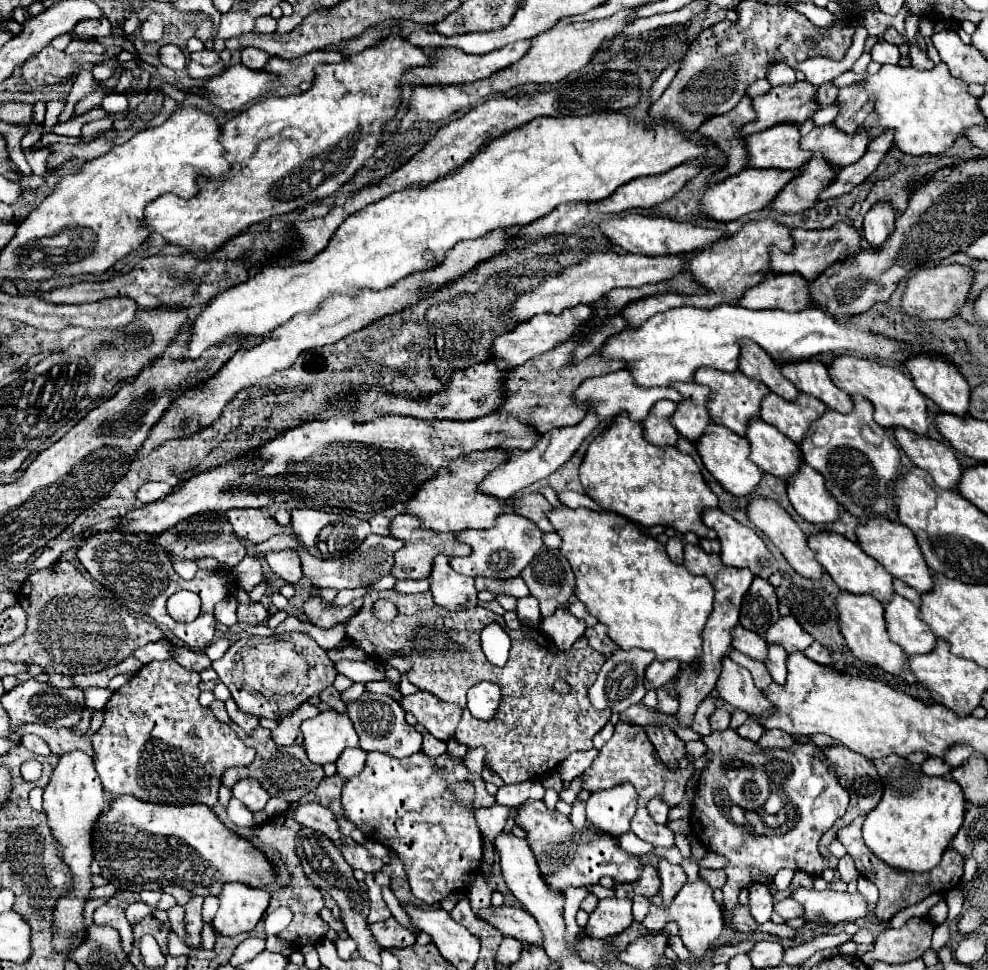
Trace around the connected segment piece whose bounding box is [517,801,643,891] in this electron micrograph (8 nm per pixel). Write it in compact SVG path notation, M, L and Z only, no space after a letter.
M527 801L517 807L517 825L527 831L527 841L539 861L543 879L555 889L563 891L565 887L583 887L595 885L601 877L613 877L617 883L631 883L641 875L643 863L623 849L619 849L617 839L601 835L597 829L591 831L591 825L577 831L567 815L549 811L543 801Z

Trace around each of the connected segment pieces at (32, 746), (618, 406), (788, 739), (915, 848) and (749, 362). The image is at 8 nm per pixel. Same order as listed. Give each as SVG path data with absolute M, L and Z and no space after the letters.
M25 735L25 737L21 739L21 743L23 743L29 751L33 751L33 753L37 753L37 755L49 755L49 753L51 753L49 745L47 745L41 737L37 737L37 735Z
M623 369L623 371L615 371L615 373L605 373L605 375L599 375L599 377L591 377L587 381L583 381L577 391L575 391L575 399L579 401L591 401L591 407L595 409L595 413L599 415L599 419L609 419L609 417L615 417L619 415L621 411L627 411L627 415L633 419L633 421L643 421L651 407L659 401L659 399L671 399L675 403L681 403L683 401L683 395L679 391L675 391L673 387L639 387L633 379L633 375Z
M769 729L761 735L761 739L757 741L757 745L761 749L791 749L793 747L793 737L787 735L785 731L779 729Z
M899 755L875 759L873 763L883 777L885 791L875 811L865 817L865 845L889 867L919 873L933 869L963 823L965 799L961 787L951 779L923 775L919 765Z
M749 339L743 341L741 345L741 359L739 359L739 369L741 373L745 373L747 377L765 383L775 395L795 401L799 391L793 387L793 383L789 383L783 375L781 369L775 361L771 361L771 357L755 343L751 343Z

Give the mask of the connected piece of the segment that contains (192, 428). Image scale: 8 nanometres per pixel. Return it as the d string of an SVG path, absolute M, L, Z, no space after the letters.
M493 231L487 233L483 239L473 239L473 241L461 241L457 243L449 253L447 259L437 265L435 269L427 271L427 273L419 273L419 275L409 275L407 279L401 279L397 285L385 289L385 291L363 291L359 297L347 297L347 295L335 295L331 299L327 299L327 303L321 305L321 309L313 315L307 313L299 313L293 319L289 319L283 327L277 327L273 333L277 335L269 335L263 339L251 339L249 343L245 343L241 349L235 351L235 355L221 367L221 371L217 375L213 375L211 379L207 379L203 383L203 389L197 391L189 391L179 395L171 409L167 409L167 413L163 415L163 419L159 419L159 423L155 425L155 429L151 431L151 435L147 437L147 441L143 443L143 447L139 449L139 457L145 457L147 453L151 453L155 447L159 447L161 443L165 443L167 439L175 439L175 437L185 437L195 433L199 427L207 427L211 425L215 419L219 419L221 411L225 409L225 405L241 391L247 389L251 385L255 385L259 379L269 377L277 371L285 371L289 369L295 359L307 351L307 349L315 349L315 347L323 347L323 345L331 345L343 337L347 337L353 331L359 331L361 327L403 311L405 307L415 305L421 297L425 297L429 291L445 285L447 281L453 281L457 277L461 277L463 273L467 273L469 269L473 269L479 261L485 261L497 253L501 253L507 245L507 231Z

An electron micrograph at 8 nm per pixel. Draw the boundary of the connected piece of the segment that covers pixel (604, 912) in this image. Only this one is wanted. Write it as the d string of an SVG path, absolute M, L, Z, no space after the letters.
M609 897L599 899L595 911L589 915L589 923L585 933L595 939L603 939L607 935L617 935L625 931L633 921L631 915L631 899L629 897Z

